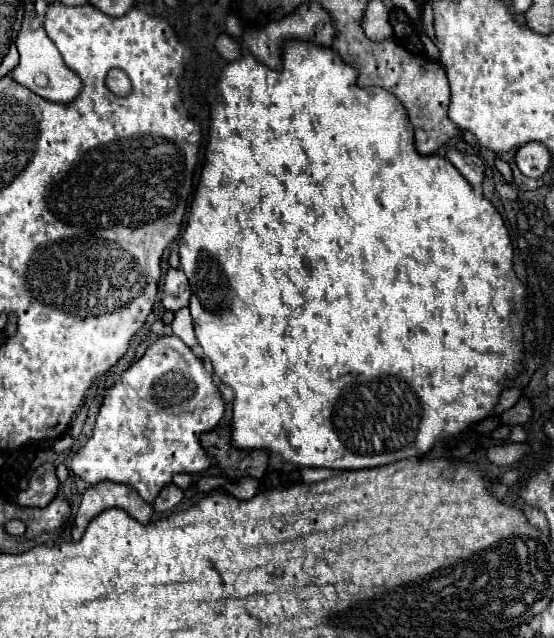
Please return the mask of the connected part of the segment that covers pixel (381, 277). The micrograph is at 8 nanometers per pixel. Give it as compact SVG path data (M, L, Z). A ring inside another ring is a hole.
M290 46L284 54L284 68L282 72L270 70L268 66L260 64L252 54L244 50L244 56L236 62L230 62L222 76L220 76L220 96L222 100L212 102L212 126L210 126L210 140L206 146L206 164L200 176L200 184L196 190L196 196L192 200L190 218L186 224L186 230L180 238L180 262L182 270L190 280L192 298L190 298L190 314L194 320L194 330L200 346L204 348L206 358L212 362L214 372L220 376L220 380L234 390L234 408L232 408L232 446L240 450L268 450L272 454L280 454L284 462L294 466L314 466L314 468L332 468L332 470L364 470L364 468L376 468L390 462L398 462L402 458L414 458L424 456L436 440L460 434L470 424L484 420L490 416L498 404L500 392L510 386L510 382L522 372L522 358L524 358L524 346L522 346L522 326L526 320L526 286L516 278L512 268L512 244L508 238L508 230L504 226L502 216L498 210L480 194L472 190L472 186L462 178L462 174L442 156L420 156L414 150L414 134L410 120L406 118L406 110L394 94L382 90L382 88L358 88L356 86L356 70L348 64L344 64L330 48L320 46ZM514 302L520 302L520 318L514 314Z

